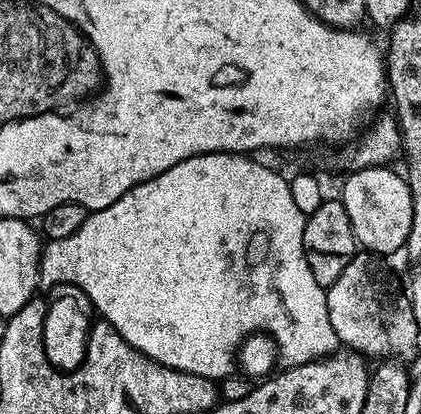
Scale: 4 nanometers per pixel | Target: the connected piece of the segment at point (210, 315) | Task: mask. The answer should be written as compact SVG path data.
M200 154L194 158L183 160L179 164L175 164L175 168L167 168L167 172L163 172L157 178L147 180L143 184L139 184L135 188L131 188L123 196L119 196L119 200L115 200L115 204L111 204L102 210L95 210L89 213L87 220L83 220L83 228L79 228L79 232L71 232L71 236L63 236L63 240L49 240L44 243L41 251L41 280L40 285L45 288L52 288L61 284L71 284L77 286L85 295L89 297L89 301L93 304L93 309L104 321L111 324L111 328L115 328L115 332L119 332L119 336L123 336L123 340L127 340L127 344L131 344L131 348L135 348L139 352L143 352L151 360L155 360L164 366L170 366L172 370L179 372L187 372L195 376L203 376L214 380L222 380L228 376L232 370L235 370L235 355L240 351L242 342L251 334L260 334L262 332L272 338L273 343L277 346L277 356L282 367L302 366L308 362L319 362L322 358L330 357L334 353L333 350L337 346L339 333L331 326L330 317L327 312L327 296L326 287L319 284L319 280L315 280L315 275L311 272L311 264L307 264L307 256L303 248L303 228L307 215L299 210L295 204L294 197L291 196L291 188L289 187L290 179L281 175L279 171L272 170L269 166L264 166L261 162L252 162L252 157L242 156L240 154Z

